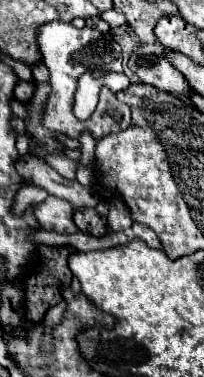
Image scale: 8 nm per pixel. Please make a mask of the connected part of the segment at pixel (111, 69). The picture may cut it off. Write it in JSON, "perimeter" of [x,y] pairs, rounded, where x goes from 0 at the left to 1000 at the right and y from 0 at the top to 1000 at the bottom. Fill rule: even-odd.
{"perimeter":[[[245,56],[245,61],[225,61],[225,66],[206,66],[186,77],[186,119],[196,119],[196,141],[216,151],[206,167],[235,178],[235,188],[245,188],[245,220],[255,220],[245,268],[235,268],[235,284],[225,284],[225,300],[216,300],[216,332],[245,347],[284,347],[284,353],[363,363],[363,369],[382,369],[392,353],[431,347],[480,374],[490,363],[608,347],[637,332],[637,300],[608,300],[618,284],[569,263],[569,252],[520,225],[500,225],[490,268],[480,268],[471,294],[422,321],[373,316],[363,300],[353,300],[353,273],[363,273],[363,247],[373,247],[373,215],[392,210],[392,199],[441,194],[461,204],[500,204],[520,194],[598,194],[598,125],[578,119],[578,109],[559,103],[549,88],[500,88],[480,77],[451,77],[451,72],[373,77],[353,61]],[[529,289],[598,294],[598,305],[608,305],[598,326],[569,326],[539,310]]]}

